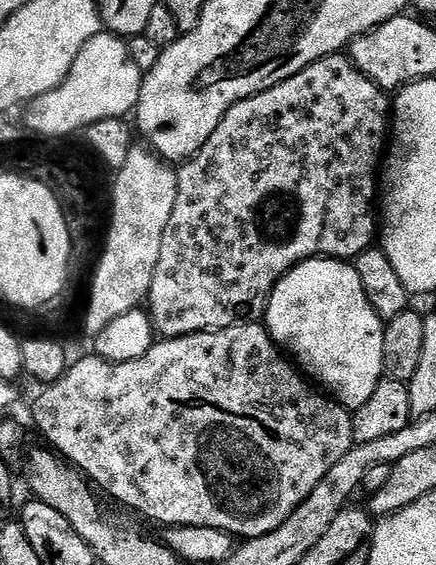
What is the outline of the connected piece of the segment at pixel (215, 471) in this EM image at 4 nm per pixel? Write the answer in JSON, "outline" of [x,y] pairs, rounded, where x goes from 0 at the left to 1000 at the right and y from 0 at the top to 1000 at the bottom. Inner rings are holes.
{"outline":[[[560,570],[489,588],[445,588],[431,595],[397,595],[356,605],[337,627],[296,641],[250,641],[222,627],[190,630],[165,642],[140,671],[110,680],[80,708],[80,750],[106,784],[144,812],[172,823],[220,865],[248,871],[273,892],[321,906],[337,920],[374,935],[406,931],[479,931],[521,942],[532,952],[578,956],[644,933],[690,888],[718,874],[718,860],[800,804],[814,786],[807,731],[775,708],[743,697],[651,625],[594,570]]]}

